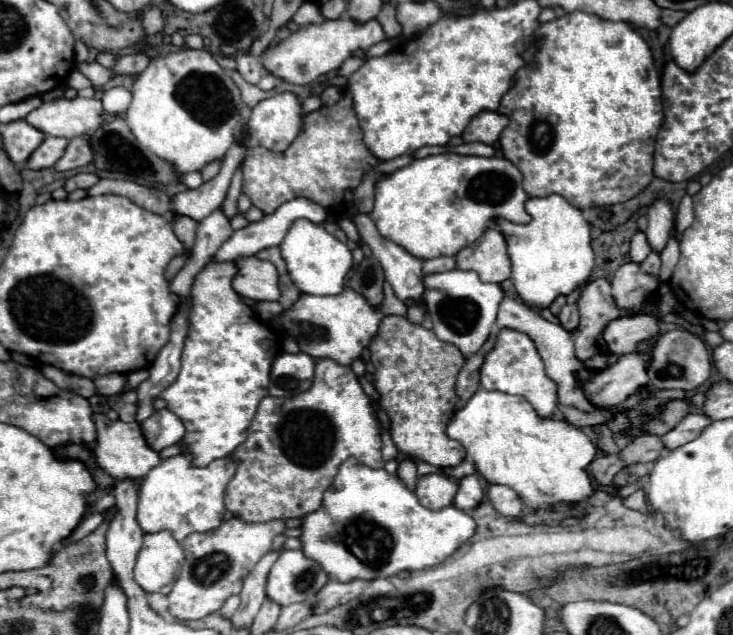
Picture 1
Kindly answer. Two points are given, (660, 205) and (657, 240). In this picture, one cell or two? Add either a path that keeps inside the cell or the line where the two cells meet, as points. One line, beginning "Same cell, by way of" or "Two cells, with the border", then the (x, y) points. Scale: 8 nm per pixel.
Same cell, by way of (662, 223)

